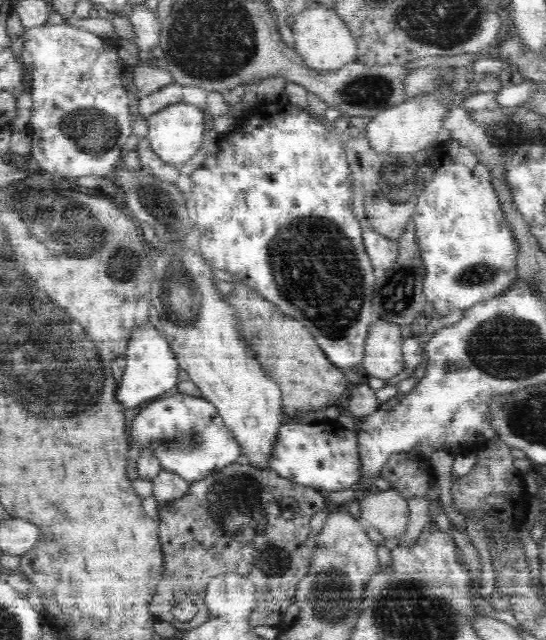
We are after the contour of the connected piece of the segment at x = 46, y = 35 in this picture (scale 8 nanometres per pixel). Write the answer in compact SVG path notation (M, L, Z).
M66 22L62 25L43 24L27 30L23 33L23 50L20 57L28 74L28 89L32 97L33 106L31 109L31 117L28 128L26 129L29 137L32 139L31 155L36 159L38 165L48 173L57 175L58 177L84 177L84 175L96 175L96 177L104 177L114 173L122 164L122 150L130 135L133 135L132 119L130 118L130 99L127 91L122 86L122 75L124 69L116 69L118 63L118 55L116 55L116 47L112 43L104 43L104 38L96 37L94 33L88 31L80 31L71 24Z

